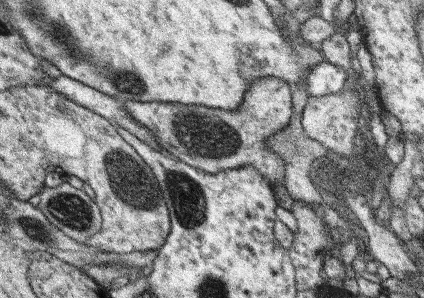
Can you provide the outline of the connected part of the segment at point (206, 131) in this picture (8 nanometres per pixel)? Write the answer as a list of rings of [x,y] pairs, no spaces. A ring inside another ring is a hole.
[[[267,76],[253,81],[244,100],[235,111],[157,104],[157,102],[121,102],[124,110],[142,126],[148,128],[166,153],[208,173],[253,167],[267,182],[284,182],[286,163],[283,158],[266,148],[265,140],[283,131],[291,117],[291,96],[294,88],[283,79]]]

